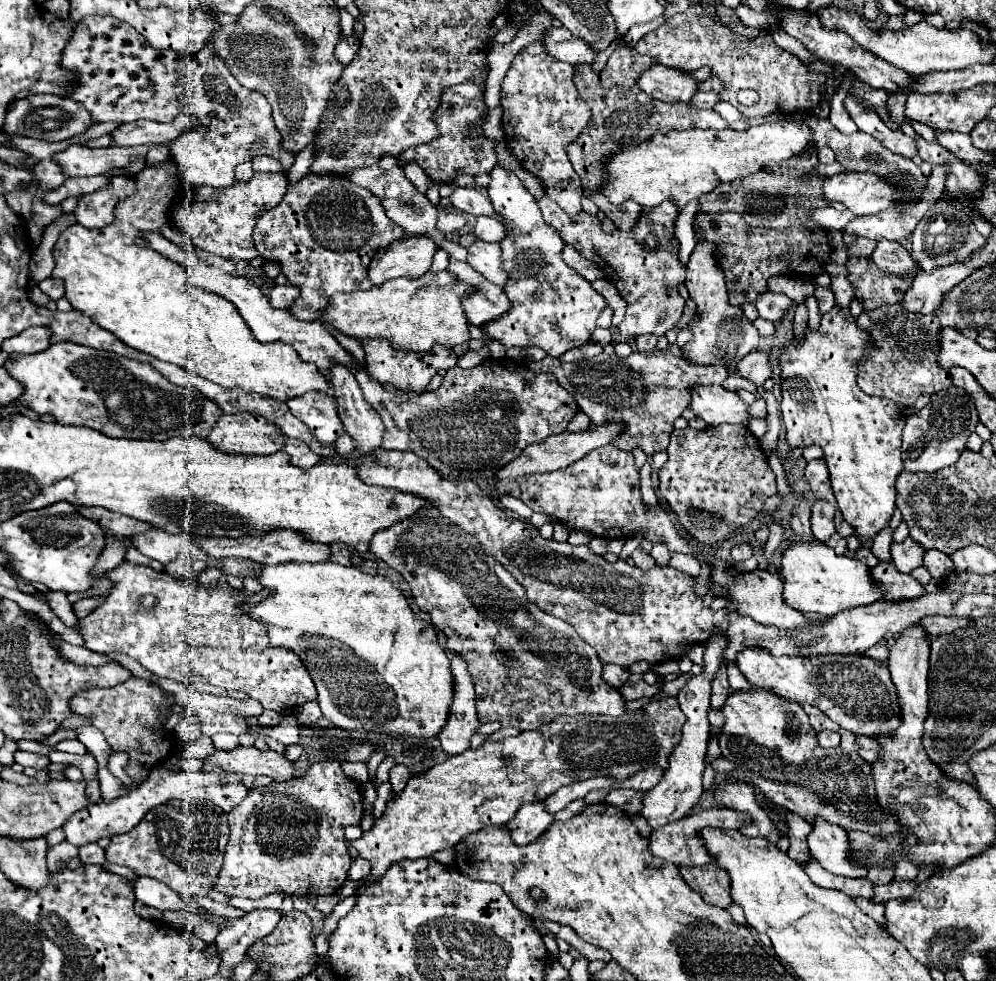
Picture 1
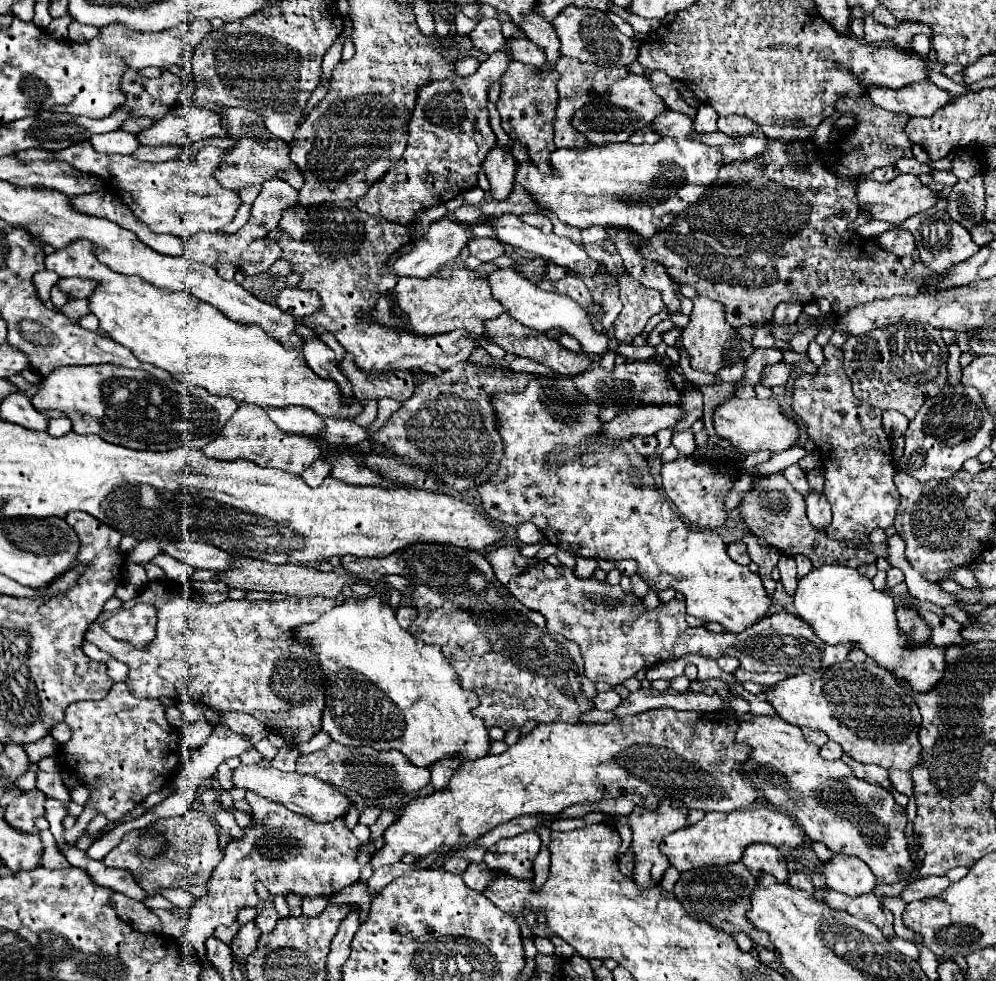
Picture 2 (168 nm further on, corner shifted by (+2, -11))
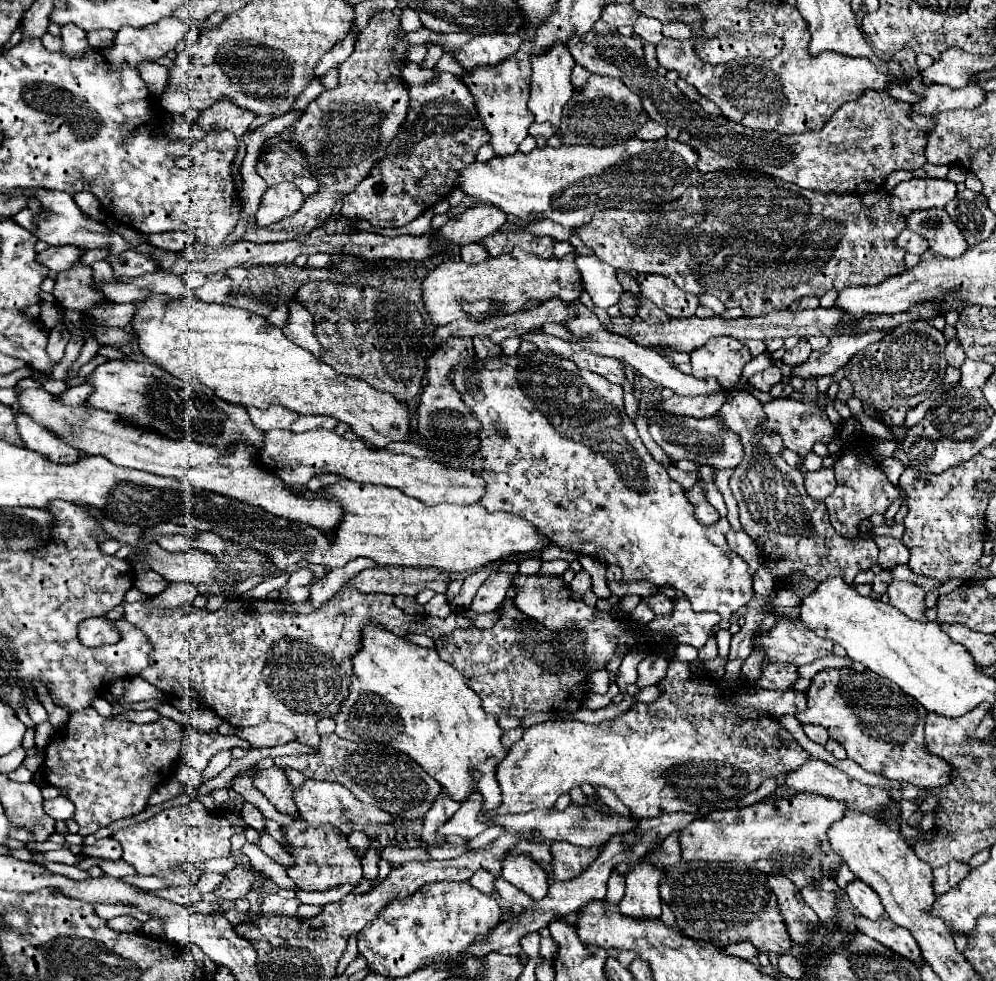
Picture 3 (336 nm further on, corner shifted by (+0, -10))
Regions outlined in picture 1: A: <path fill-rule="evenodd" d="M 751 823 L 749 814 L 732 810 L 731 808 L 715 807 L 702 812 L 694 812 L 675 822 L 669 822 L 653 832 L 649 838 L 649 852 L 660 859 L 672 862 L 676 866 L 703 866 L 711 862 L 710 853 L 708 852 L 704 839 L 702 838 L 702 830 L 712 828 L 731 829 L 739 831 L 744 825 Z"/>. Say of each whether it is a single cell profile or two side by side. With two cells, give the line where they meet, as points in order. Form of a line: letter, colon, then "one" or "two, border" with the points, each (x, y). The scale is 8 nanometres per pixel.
A: one

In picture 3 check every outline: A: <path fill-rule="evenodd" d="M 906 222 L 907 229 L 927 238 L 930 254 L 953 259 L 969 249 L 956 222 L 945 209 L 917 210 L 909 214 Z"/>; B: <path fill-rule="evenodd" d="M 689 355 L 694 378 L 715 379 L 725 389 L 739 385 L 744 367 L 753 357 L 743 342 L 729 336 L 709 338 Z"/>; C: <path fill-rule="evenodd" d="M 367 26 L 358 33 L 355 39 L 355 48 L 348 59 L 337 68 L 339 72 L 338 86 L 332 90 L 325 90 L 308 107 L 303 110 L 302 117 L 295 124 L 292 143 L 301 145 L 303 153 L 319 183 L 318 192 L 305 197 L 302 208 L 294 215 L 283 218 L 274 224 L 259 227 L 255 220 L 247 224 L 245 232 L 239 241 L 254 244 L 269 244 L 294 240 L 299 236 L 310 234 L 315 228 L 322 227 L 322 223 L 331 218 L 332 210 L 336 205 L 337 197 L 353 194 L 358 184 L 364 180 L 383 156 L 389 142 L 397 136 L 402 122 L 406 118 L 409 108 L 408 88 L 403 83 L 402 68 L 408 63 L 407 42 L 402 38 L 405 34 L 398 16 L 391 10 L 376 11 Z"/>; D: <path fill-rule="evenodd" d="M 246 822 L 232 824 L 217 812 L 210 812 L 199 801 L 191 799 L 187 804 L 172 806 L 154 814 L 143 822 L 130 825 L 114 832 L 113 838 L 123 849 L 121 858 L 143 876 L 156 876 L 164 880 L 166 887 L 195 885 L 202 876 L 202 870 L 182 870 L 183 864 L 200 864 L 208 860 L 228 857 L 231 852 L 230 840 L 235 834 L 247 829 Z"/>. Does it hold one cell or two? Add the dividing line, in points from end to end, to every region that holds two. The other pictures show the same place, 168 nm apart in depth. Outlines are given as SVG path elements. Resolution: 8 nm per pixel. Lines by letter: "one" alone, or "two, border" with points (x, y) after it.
A: one
B: one
C: one
D: one

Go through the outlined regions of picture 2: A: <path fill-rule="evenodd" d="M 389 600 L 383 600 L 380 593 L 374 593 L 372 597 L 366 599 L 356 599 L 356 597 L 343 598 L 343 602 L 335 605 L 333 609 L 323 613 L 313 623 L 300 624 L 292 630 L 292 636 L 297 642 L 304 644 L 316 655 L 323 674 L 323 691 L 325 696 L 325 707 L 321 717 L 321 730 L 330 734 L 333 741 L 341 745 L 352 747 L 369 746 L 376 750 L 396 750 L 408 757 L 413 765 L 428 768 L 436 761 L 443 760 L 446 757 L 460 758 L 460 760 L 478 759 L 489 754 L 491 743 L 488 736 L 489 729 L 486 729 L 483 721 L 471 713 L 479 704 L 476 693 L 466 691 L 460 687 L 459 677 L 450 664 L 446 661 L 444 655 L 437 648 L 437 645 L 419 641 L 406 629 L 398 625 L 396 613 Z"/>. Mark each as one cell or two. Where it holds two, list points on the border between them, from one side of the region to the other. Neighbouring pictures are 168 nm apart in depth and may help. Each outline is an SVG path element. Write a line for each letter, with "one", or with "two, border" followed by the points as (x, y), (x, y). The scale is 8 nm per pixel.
A: one

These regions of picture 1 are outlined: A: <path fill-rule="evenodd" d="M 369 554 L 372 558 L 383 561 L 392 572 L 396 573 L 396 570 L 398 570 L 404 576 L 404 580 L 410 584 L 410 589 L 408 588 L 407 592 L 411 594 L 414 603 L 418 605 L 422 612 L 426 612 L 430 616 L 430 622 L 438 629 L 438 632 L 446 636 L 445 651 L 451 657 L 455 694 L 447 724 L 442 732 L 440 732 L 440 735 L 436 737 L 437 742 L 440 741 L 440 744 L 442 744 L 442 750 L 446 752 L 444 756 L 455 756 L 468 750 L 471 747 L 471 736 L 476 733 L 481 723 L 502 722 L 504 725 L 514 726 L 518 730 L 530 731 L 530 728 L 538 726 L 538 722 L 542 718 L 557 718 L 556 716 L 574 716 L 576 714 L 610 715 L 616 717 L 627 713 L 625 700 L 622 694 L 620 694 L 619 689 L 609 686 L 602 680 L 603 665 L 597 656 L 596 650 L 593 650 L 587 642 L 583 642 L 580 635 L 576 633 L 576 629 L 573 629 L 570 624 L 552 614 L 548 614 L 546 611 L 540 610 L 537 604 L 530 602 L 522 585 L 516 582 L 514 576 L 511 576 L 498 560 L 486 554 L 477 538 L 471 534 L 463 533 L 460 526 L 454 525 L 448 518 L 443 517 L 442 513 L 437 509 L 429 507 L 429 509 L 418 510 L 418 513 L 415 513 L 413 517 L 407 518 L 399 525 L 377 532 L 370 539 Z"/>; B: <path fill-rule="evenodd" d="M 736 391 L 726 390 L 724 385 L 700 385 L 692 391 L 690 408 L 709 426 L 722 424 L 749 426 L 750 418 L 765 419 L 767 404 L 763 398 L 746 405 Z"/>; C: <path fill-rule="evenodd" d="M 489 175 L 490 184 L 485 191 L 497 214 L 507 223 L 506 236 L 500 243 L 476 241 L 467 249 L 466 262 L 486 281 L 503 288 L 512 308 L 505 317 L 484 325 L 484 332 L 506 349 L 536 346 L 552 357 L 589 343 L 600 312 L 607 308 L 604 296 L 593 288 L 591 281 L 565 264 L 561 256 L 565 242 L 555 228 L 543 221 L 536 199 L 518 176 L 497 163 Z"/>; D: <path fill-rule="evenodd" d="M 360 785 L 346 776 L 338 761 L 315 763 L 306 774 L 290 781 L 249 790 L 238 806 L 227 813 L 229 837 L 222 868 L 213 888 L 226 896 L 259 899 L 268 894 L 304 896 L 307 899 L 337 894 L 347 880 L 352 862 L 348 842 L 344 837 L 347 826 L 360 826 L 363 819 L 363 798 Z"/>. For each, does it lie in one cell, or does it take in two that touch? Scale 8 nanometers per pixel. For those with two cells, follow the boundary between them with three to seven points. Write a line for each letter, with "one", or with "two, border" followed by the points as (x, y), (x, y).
A: two, border (450, 655), (459, 656), (465, 663), (473, 685), (474, 709), (477, 718), (481, 722)
B: one
C: two, border (499, 243), (501, 265), (509, 274), (509, 278), (503, 287)
D: one

